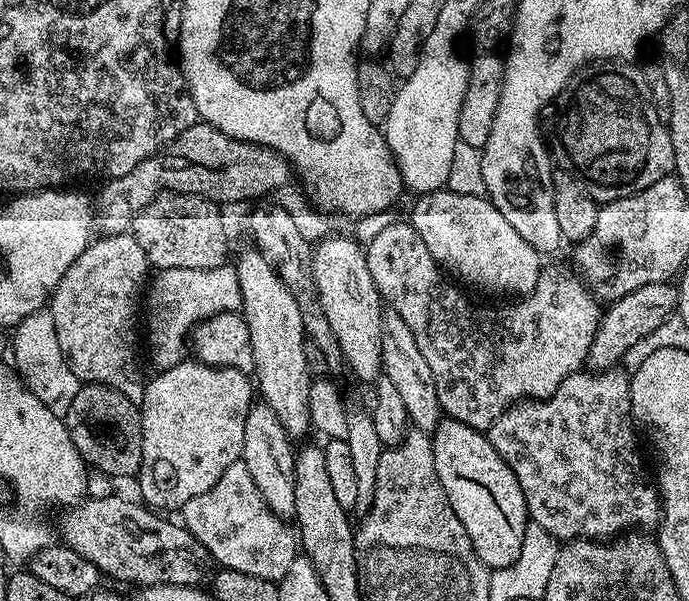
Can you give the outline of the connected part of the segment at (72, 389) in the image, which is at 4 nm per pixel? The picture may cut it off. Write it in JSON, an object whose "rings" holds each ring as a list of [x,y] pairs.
{"rings":[[[41,310],[30,314],[15,325],[12,334],[12,356],[16,359],[14,368],[20,379],[55,416],[67,417],[74,394],[78,394],[82,381],[68,365],[68,359],[62,354],[62,346],[58,346],[58,334],[54,330],[51,311]]]}

